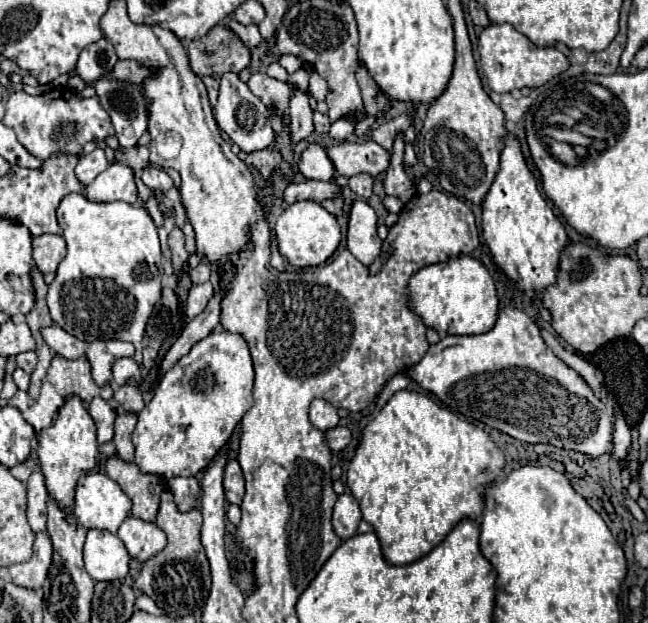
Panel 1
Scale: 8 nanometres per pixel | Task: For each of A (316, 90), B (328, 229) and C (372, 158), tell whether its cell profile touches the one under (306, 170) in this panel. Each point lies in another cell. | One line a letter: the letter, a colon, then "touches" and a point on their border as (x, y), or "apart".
A: apart
B: apart
C: touches (331, 161)

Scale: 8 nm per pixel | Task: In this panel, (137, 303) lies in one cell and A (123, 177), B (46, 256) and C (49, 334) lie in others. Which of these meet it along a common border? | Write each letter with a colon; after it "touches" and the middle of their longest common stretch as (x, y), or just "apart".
A: touches (108, 202)
B: touches (65, 254)
C: touches (70, 333)

